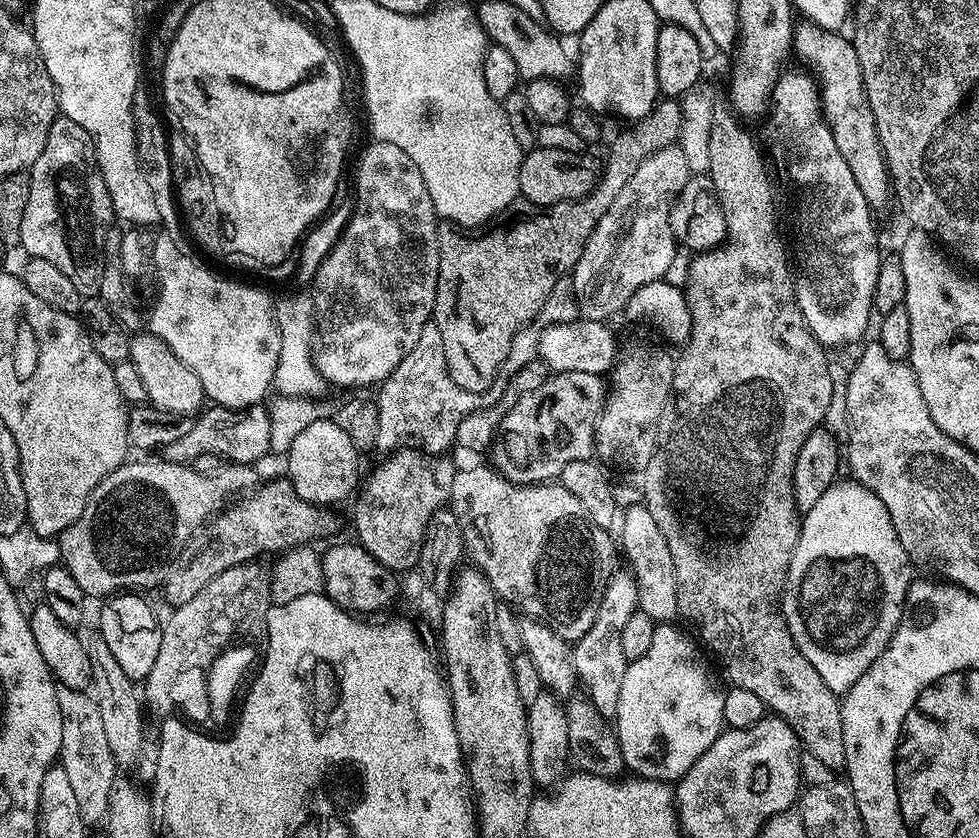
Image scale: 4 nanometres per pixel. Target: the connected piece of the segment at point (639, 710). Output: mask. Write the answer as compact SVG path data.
M657 623L650 650L624 671L614 713L625 769L647 780L679 781L726 728L722 714L725 689L712 688L701 645L676 626Z

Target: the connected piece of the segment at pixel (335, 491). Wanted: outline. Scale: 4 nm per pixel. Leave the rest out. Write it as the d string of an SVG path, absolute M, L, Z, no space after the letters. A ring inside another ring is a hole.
M336 420L310 422L306 430L298 434L287 452L286 476L292 481L296 493L303 500L321 506L336 506L332 504L346 499L348 495L351 497L361 483L360 456L361 449L354 446L343 423Z

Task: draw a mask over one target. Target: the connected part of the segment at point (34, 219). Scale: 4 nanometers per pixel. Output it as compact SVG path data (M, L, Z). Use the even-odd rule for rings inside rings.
M57 115L50 126L50 134L46 134L46 146L30 171L30 202L26 202L26 215L22 217L20 248L28 251L27 255L31 258L46 258L46 262L58 266L58 270L62 270L62 274L66 274L66 278L70 278L70 282L74 282L86 298L95 297L102 282L104 240L109 228L113 227L114 213L106 182L96 167L96 151L90 134L86 134L86 130L82 130L82 126L70 117Z

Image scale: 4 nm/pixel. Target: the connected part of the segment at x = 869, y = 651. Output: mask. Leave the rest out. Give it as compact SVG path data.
M852 478L847 479L841 479L832 484L830 490L826 490L826 494L822 494L822 498L818 498L816 505L810 511L803 513L800 537L788 567L788 580L784 583L782 597L784 621L788 623L788 629L798 650L802 650L806 662L810 662L810 666L814 666L814 670L818 670L822 682L826 682L826 686L830 686L830 690L837 694L848 692L850 686L854 686L854 682L858 682L858 678L862 678L862 674L866 674L866 670L870 670L870 666L882 654L882 650L890 642L894 630L900 625L900 618L904 615L904 599L908 593L908 586L914 579L913 565L909 561L906 550L902 550L902 542L898 542L894 522L890 522L890 514L886 510L886 506L882 506L882 498L878 498L878 494L871 492L865 484L857 484Z

